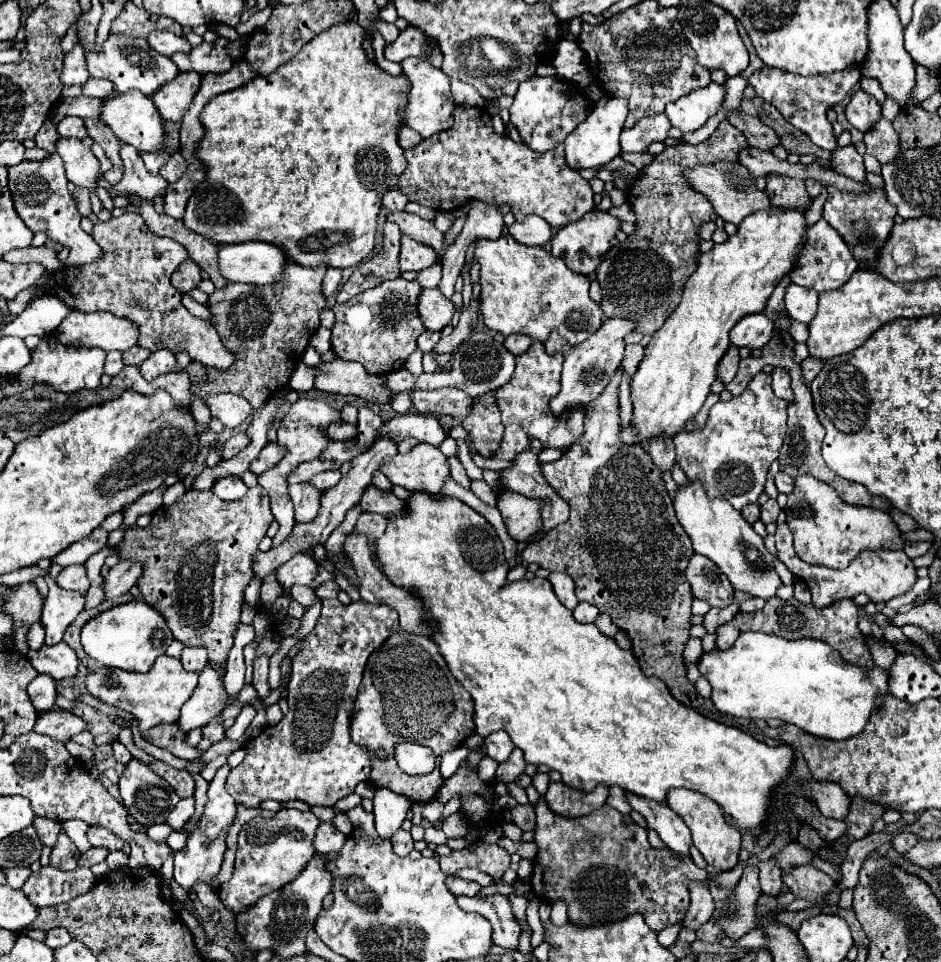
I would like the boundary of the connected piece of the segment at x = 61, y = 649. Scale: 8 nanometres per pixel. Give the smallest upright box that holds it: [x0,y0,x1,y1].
[27,642,80,680]

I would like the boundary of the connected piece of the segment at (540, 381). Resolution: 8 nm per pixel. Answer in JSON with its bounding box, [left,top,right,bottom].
[495,342,585,460]

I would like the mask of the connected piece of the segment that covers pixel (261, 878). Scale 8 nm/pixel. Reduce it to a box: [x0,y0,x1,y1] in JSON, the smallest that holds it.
[219,810,319,914]

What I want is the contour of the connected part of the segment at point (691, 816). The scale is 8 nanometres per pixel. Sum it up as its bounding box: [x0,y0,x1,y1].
[665,788,741,870]

